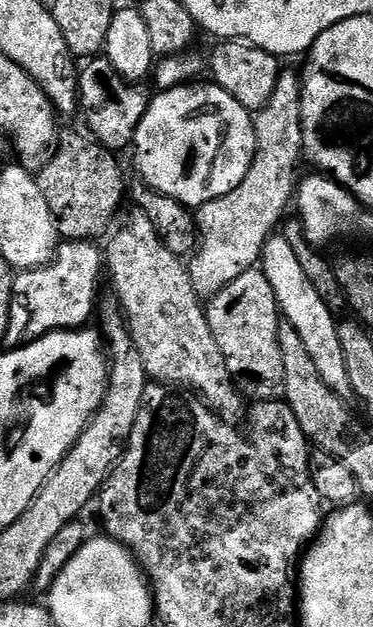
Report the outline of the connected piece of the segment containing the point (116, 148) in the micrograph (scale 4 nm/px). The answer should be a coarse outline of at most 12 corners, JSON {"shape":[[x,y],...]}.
{"shape":[[104,56],[77,76],[79,114],[98,144],[128,151],[151,101]]}

